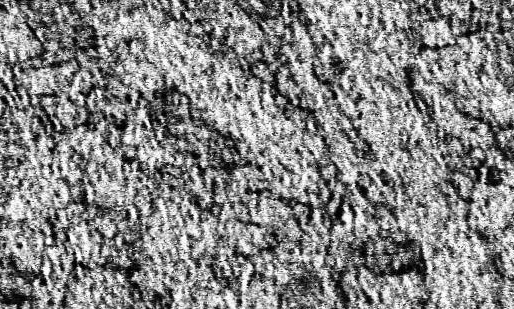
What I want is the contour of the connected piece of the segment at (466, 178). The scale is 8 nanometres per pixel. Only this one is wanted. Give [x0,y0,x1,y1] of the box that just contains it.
[452,173,472,199]

